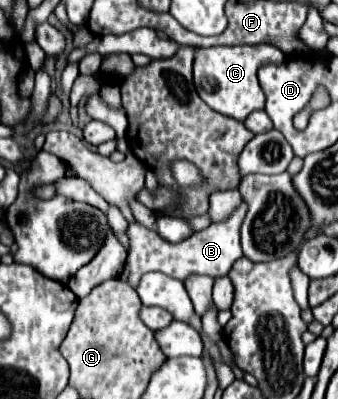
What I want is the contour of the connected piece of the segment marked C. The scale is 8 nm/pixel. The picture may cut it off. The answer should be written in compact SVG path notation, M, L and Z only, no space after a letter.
M257 44L257 46L211 46L211 48L197 48L195 62L193 62L193 78L195 90L201 100L235 120L247 118L247 114L255 110L263 110L265 106L265 92L257 80L257 68L271 60L271 54L283 54L279 48L271 44Z

